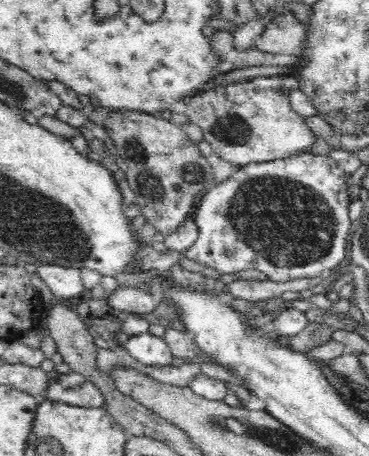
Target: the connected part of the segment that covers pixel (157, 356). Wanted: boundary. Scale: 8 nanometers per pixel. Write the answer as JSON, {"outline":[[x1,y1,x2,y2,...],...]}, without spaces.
{"outline":[[150,332,130,336,124,348,129,355,143,365,163,367,171,365,174,355,162,337,156,337]]}

